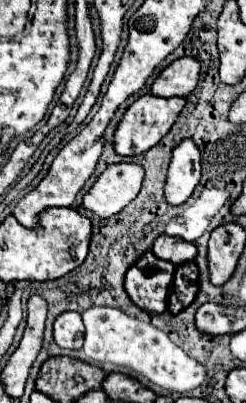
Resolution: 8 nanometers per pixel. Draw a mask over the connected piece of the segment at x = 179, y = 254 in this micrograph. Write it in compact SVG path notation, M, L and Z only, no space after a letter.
M160 235L154 241L152 253L162 261L170 261L174 265L180 265L180 263L192 261L196 257L196 247L194 247L194 243L186 243L184 239Z

